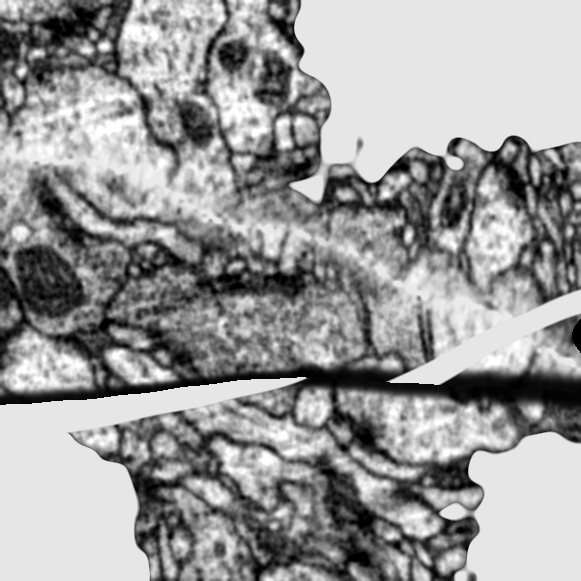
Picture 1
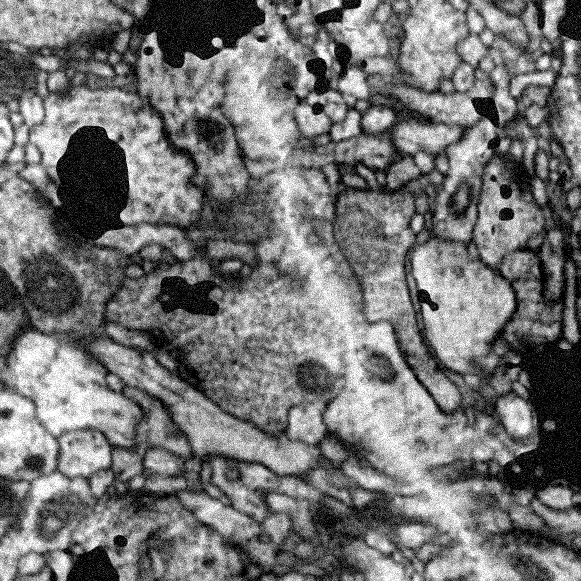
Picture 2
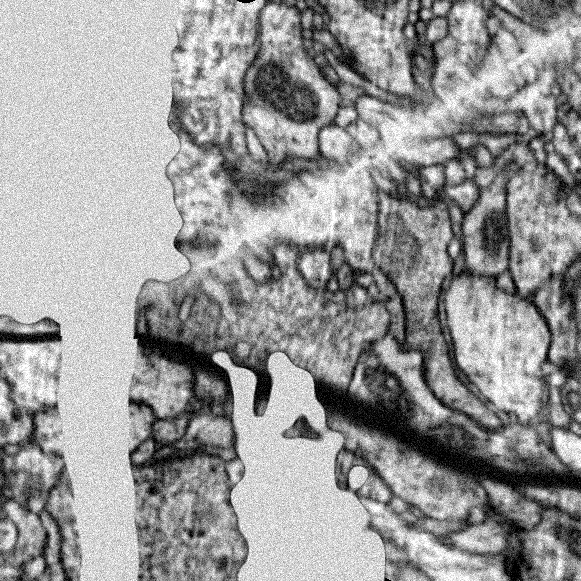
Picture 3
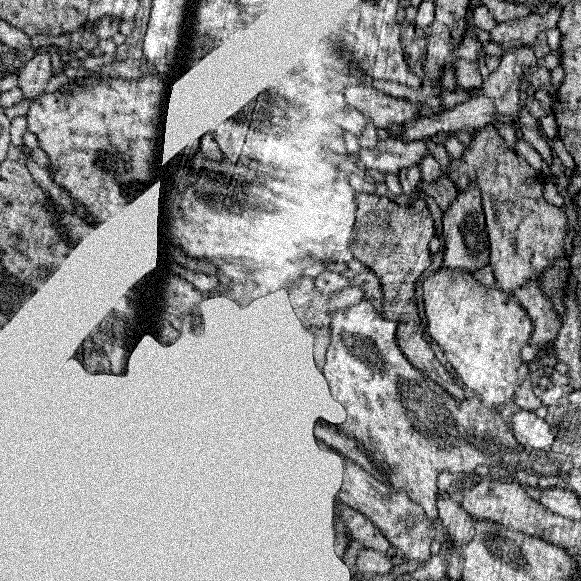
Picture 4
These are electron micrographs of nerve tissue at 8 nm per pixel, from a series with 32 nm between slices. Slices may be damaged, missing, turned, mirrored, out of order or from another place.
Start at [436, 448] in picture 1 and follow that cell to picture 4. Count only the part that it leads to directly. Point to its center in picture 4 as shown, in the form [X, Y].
[407, 425]

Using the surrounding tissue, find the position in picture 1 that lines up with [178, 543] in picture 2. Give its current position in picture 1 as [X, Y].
[189, 534]

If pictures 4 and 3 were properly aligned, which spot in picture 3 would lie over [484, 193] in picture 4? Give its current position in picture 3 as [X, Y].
[508, 199]

